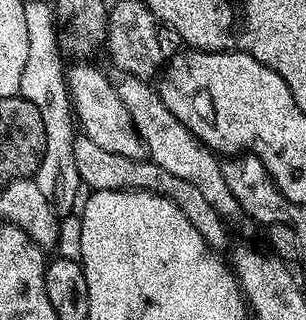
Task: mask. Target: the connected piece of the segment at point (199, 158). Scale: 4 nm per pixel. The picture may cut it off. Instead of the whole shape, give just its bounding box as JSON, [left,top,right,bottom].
[118,75,243,221]

